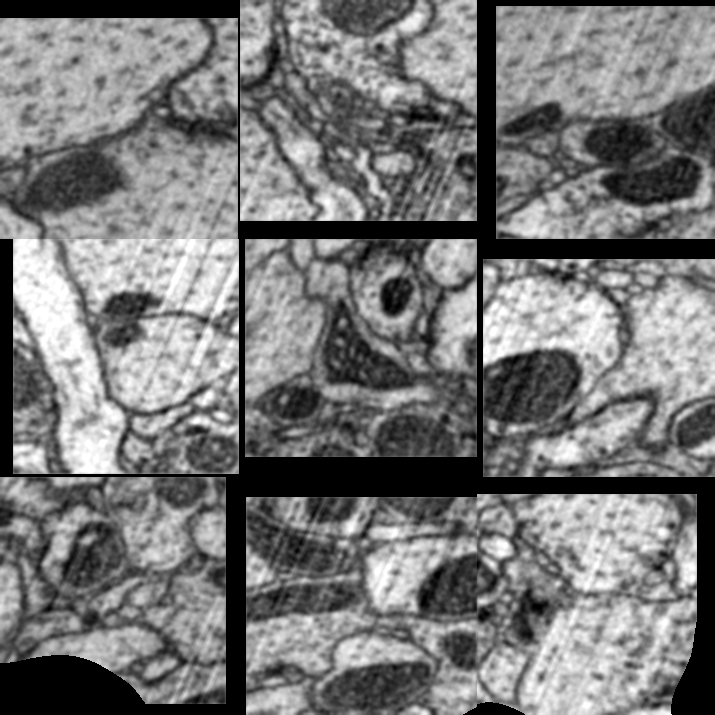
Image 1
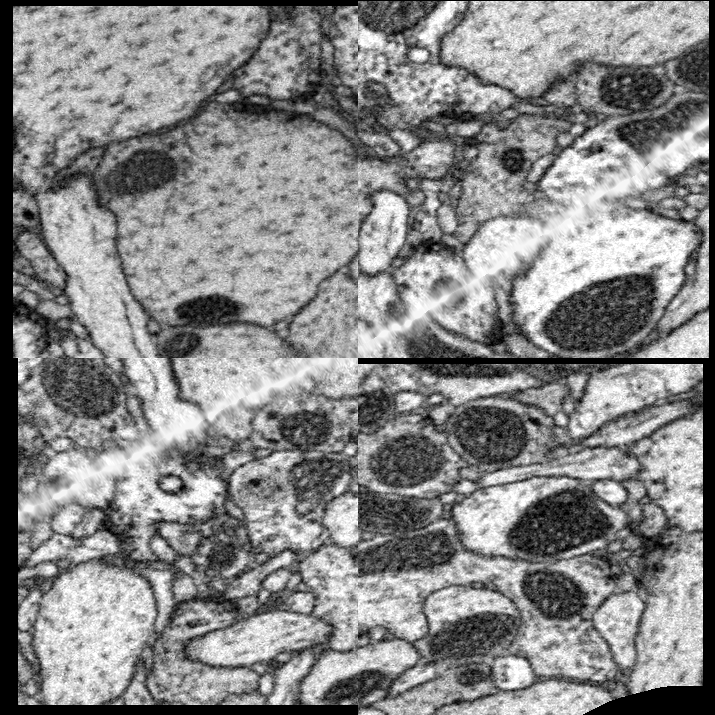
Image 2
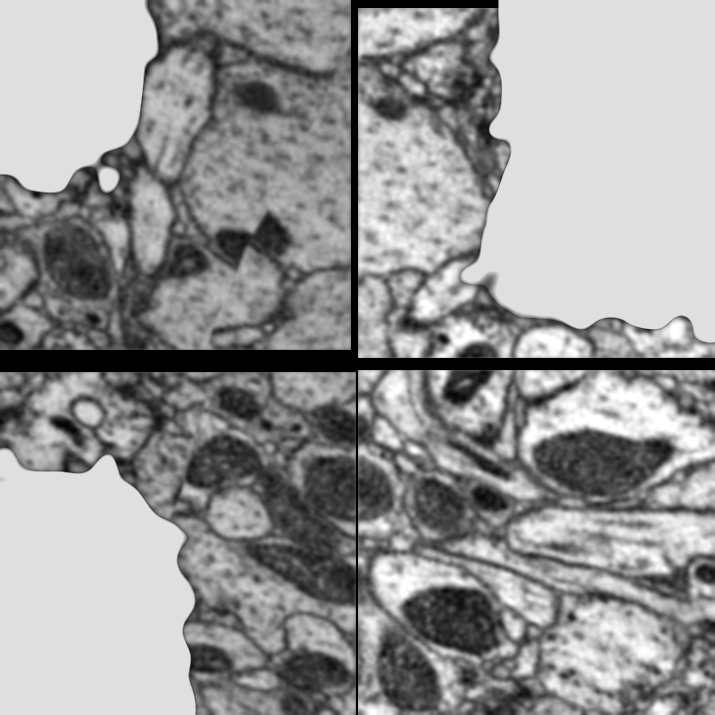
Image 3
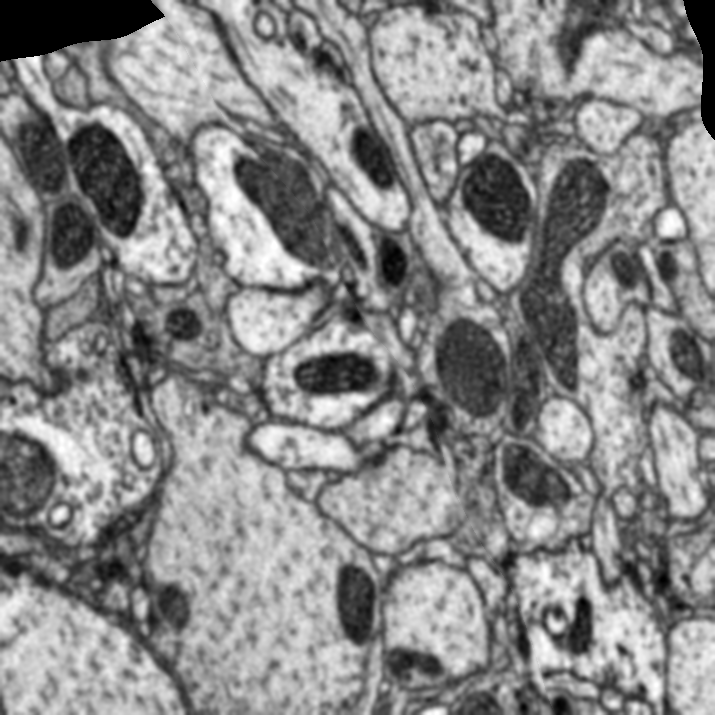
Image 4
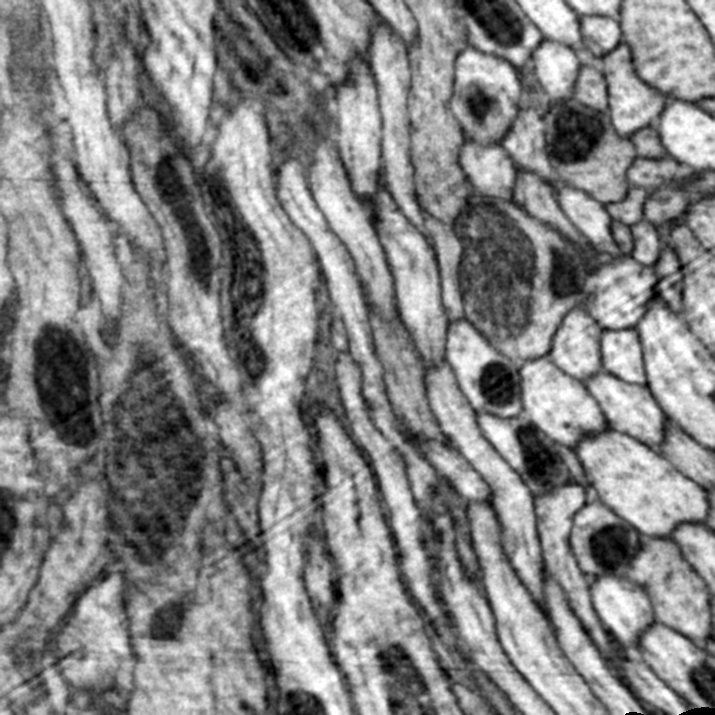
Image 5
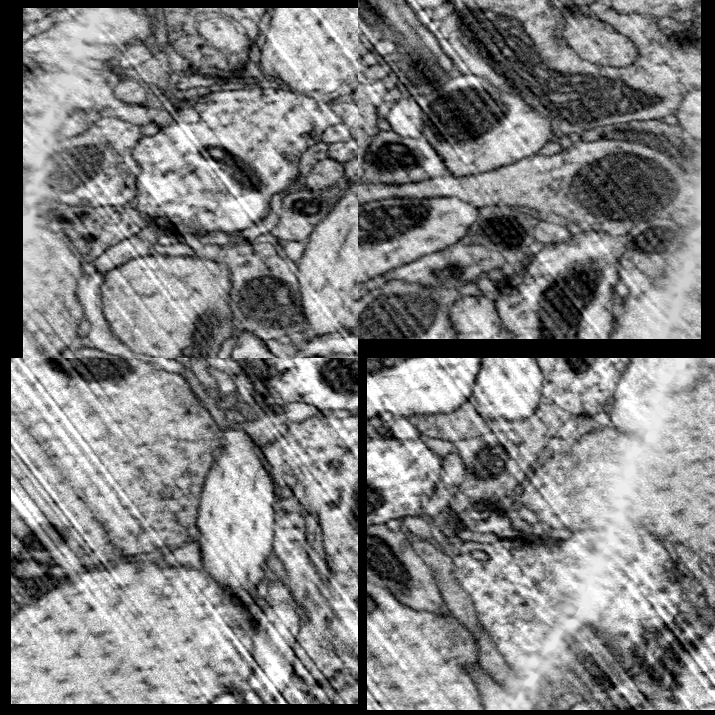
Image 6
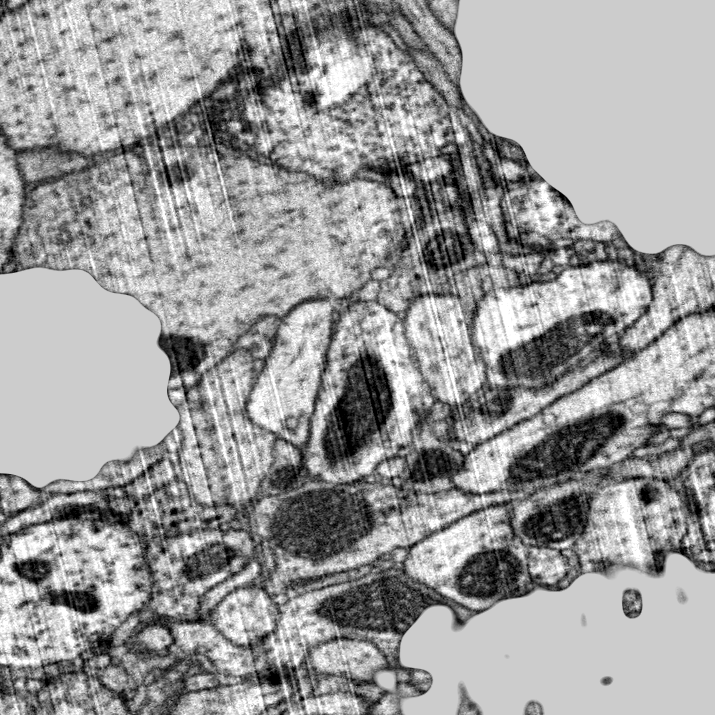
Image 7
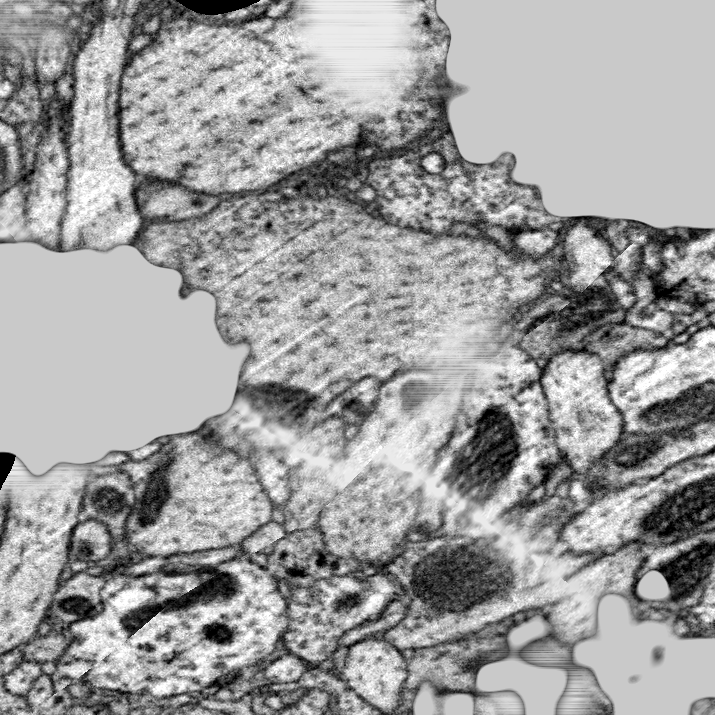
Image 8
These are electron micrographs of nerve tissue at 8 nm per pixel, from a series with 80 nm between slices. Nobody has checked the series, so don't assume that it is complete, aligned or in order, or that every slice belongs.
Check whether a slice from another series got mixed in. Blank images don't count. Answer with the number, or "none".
5

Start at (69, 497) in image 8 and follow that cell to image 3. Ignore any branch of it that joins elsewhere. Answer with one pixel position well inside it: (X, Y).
(6, 275)

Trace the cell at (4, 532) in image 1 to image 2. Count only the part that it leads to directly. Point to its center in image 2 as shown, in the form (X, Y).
(181, 538)

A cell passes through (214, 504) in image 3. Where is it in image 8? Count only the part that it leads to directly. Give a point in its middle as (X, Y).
(376, 670)

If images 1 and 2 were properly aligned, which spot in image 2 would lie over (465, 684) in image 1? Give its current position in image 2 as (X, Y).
(557, 628)

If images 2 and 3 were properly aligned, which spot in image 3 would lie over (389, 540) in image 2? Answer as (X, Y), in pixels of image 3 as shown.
(290, 547)

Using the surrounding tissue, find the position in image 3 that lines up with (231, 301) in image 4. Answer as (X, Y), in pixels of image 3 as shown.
(586, 349)

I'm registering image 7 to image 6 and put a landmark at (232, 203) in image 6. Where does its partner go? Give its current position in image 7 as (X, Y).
(42, 548)

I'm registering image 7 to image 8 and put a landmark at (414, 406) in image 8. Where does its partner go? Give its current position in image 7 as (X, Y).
(315, 341)

